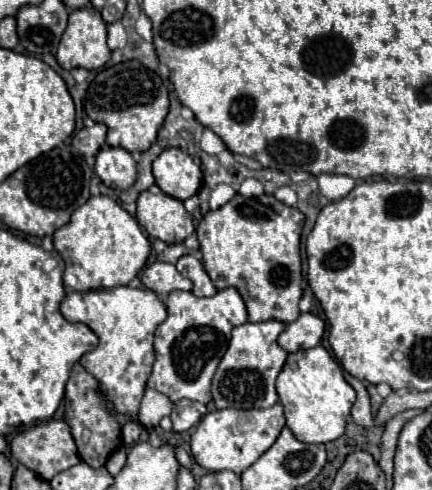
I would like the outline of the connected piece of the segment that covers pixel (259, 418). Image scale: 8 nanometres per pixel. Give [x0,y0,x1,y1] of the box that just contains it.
[190,404,284,474]

